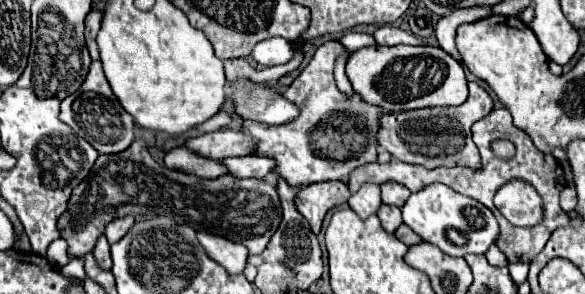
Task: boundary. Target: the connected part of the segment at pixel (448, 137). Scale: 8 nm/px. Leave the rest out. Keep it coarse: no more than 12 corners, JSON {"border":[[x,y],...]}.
{"border":[[477,83],[457,107],[381,117],[403,163],[479,167],[471,125],[493,109]]}

